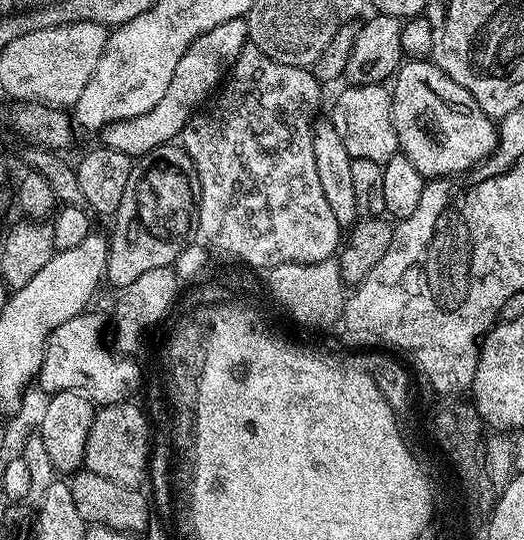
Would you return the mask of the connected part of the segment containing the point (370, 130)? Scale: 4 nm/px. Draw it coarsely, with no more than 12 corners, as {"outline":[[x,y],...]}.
{"outline":[[348,85],[329,121],[351,159],[400,153],[386,85]]}

